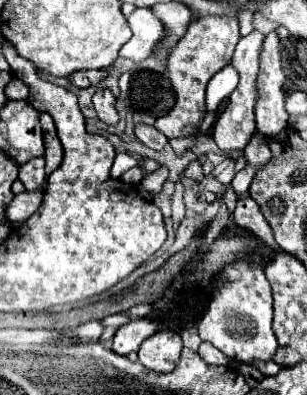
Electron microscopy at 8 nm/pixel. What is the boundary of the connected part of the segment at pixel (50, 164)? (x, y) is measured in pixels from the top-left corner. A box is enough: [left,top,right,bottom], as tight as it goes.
[40,114,64,174]

